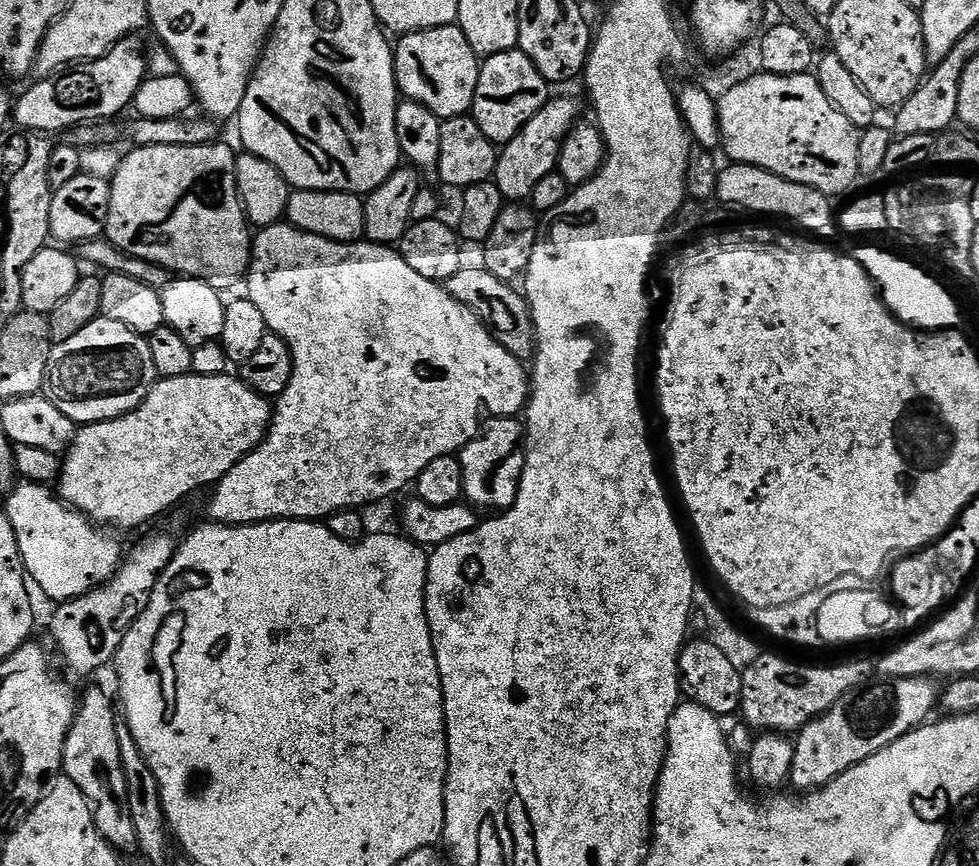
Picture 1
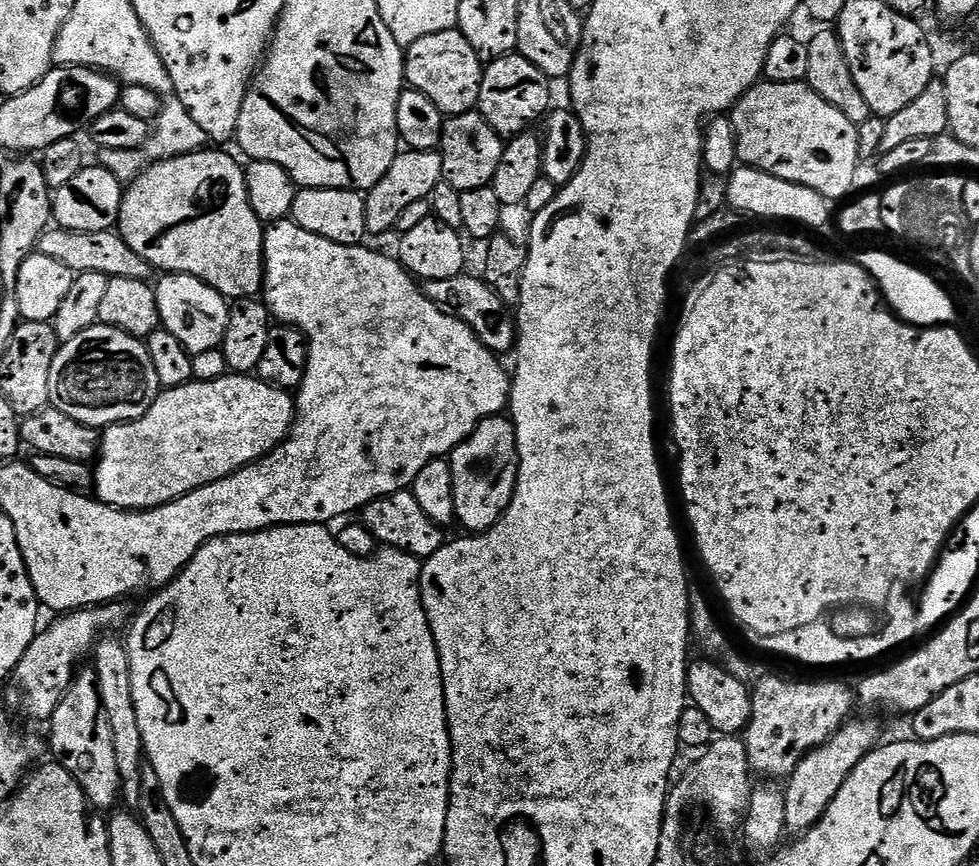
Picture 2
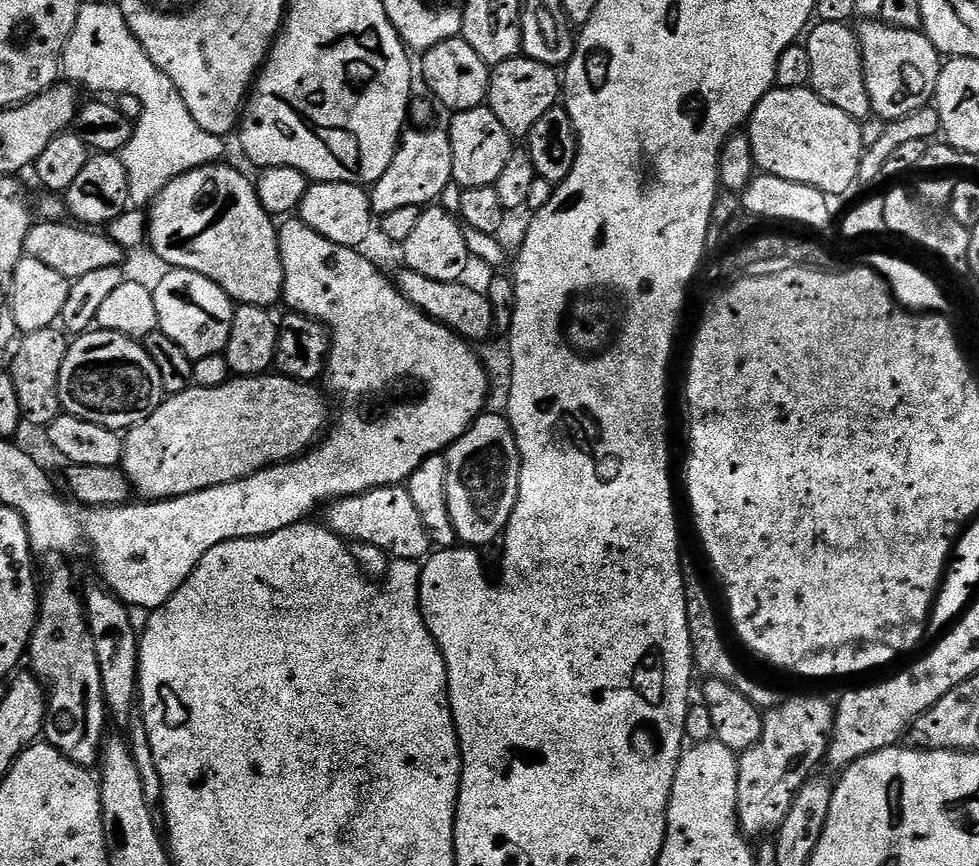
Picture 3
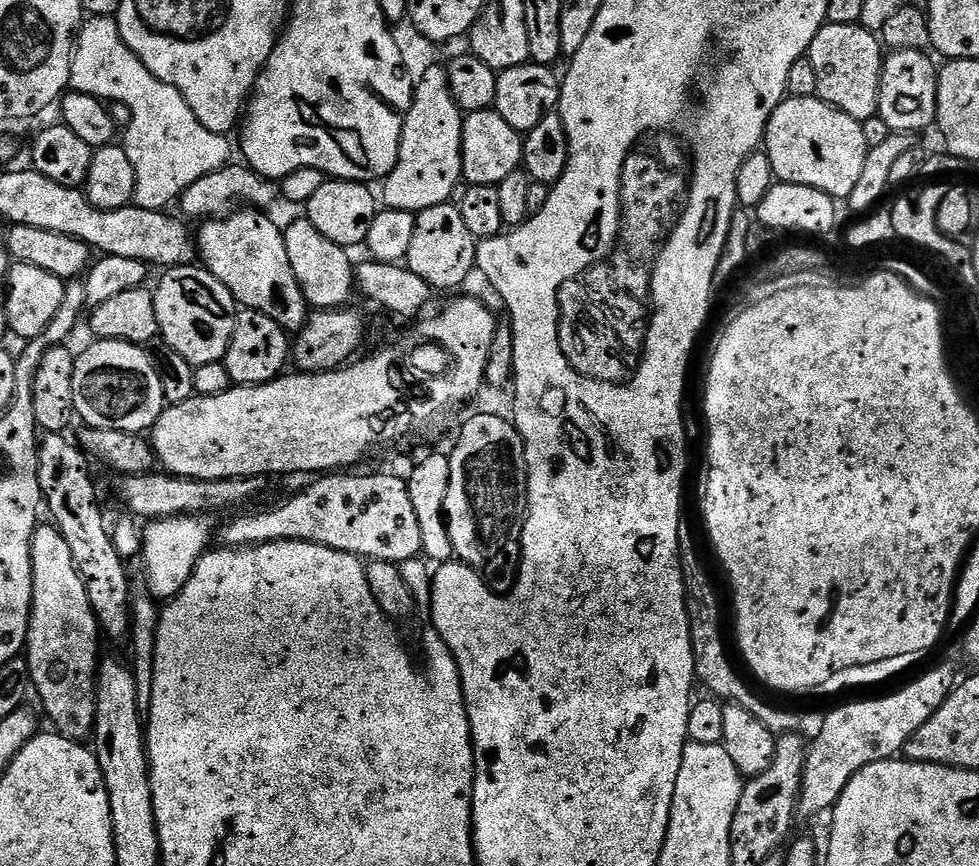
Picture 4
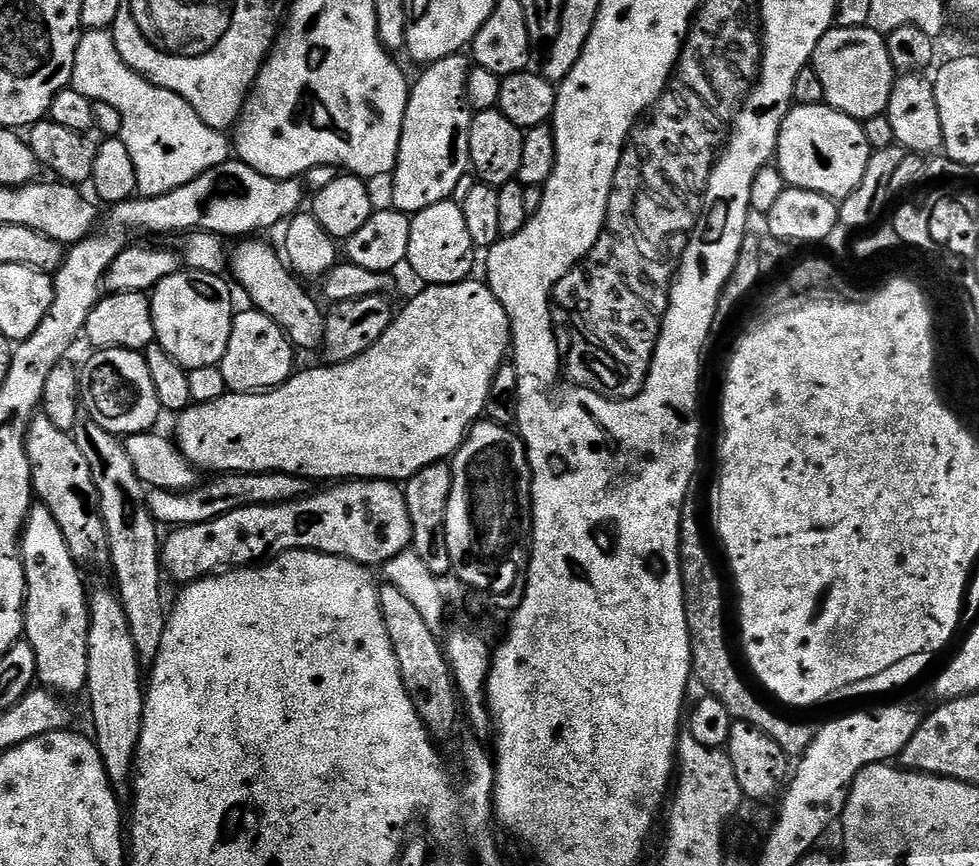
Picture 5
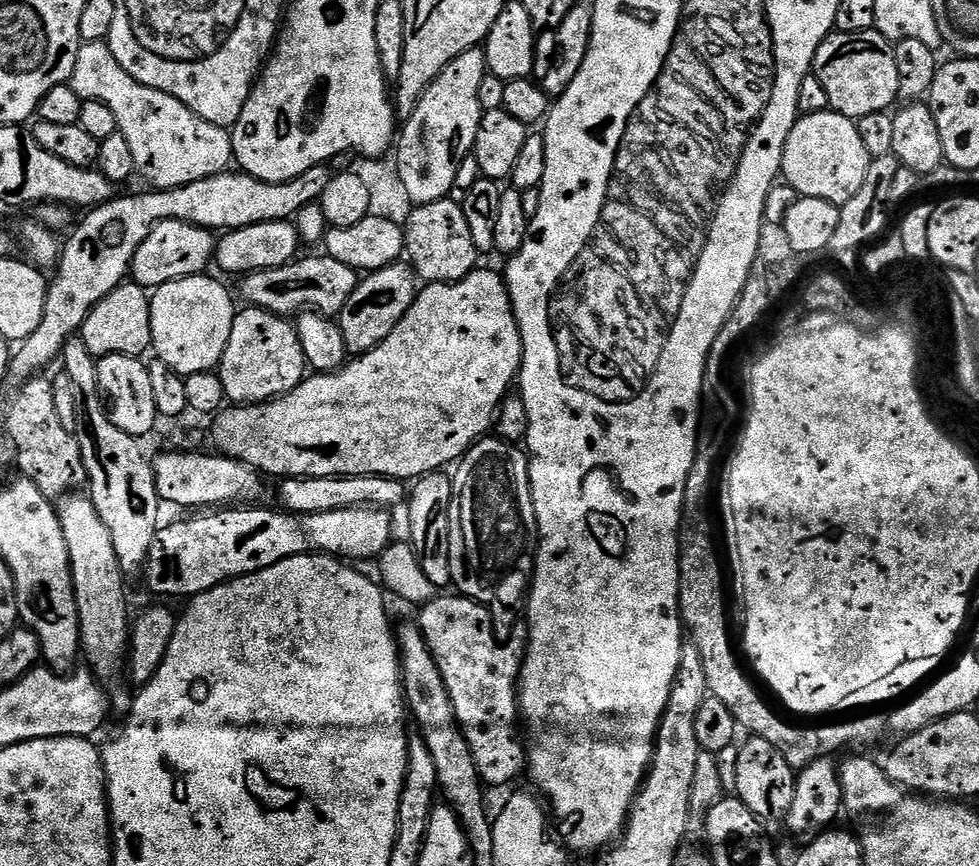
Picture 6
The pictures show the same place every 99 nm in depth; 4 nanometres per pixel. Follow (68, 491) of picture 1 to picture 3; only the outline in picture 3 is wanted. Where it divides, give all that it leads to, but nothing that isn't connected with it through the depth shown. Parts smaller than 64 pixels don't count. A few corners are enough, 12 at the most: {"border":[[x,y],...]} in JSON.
{"border":[[236,376],[124,436],[153,500],[246,478],[329,427],[315,383]]}

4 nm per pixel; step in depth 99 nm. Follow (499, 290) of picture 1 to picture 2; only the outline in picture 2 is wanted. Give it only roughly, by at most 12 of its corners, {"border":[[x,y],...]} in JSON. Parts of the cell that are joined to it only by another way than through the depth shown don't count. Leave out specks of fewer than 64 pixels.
{"border":[[479,275],[430,280],[425,294],[491,352],[516,347],[513,309]]}

